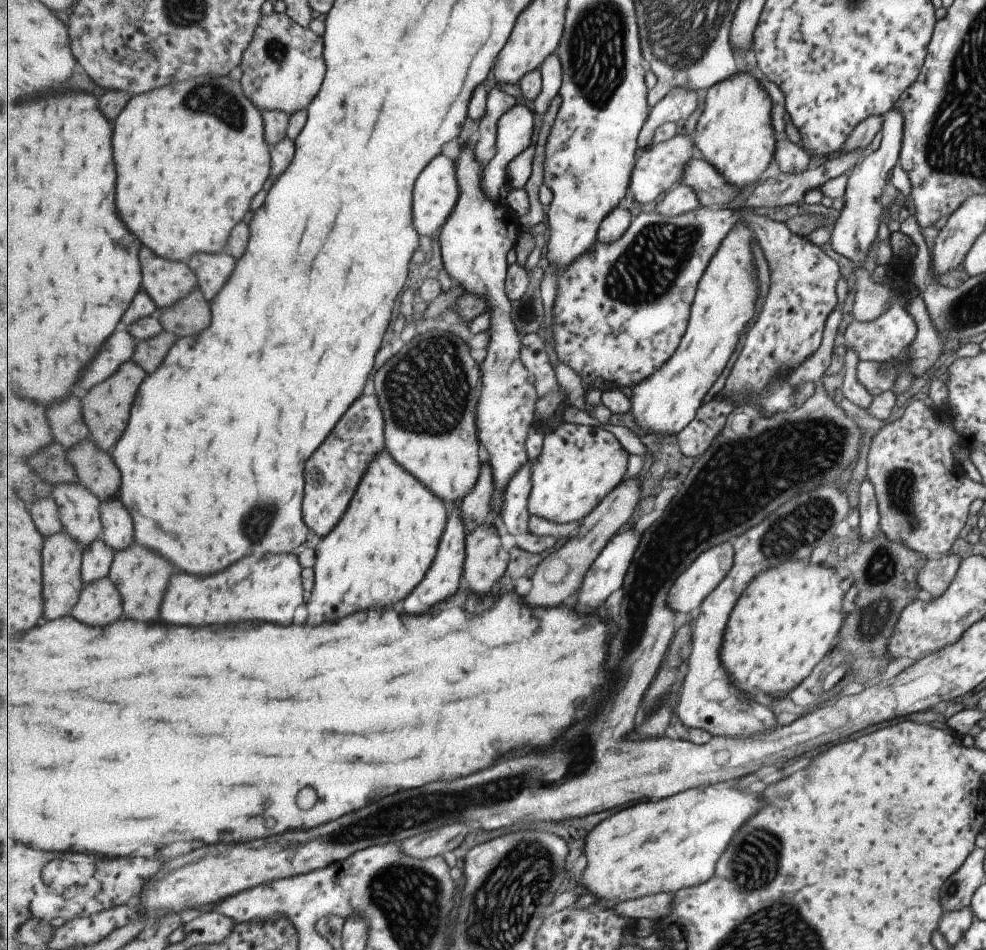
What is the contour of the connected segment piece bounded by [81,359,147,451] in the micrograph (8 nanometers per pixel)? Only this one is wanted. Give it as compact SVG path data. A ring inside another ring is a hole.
M129 359L125 366L119 368L119 372L115 372L111 376L111 380L105 380L105 382L97 384L97 388L90 388L87 392L81 393L84 419L90 428L91 438L104 451L109 451L109 448L125 432L133 400L135 400L145 376L147 376L145 369L133 362L133 359Z

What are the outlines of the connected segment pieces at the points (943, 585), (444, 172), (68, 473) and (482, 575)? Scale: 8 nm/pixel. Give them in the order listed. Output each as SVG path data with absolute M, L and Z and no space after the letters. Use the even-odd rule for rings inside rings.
M953 554L925 559L916 574L916 581L921 589L936 599L945 592L962 560Z
M441 154L417 180L417 228L421 236L440 232L459 198L458 170L455 162Z
M58 440L53 441L28 462L53 488L59 483L79 482L78 472L68 459L68 451Z
M489 521L466 537L464 576L477 594L489 594L505 574L510 561L510 550L503 546L497 525Z

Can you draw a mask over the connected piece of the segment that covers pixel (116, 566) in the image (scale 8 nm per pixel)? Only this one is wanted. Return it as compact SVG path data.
M133 542L127 550L115 552L110 579L121 590L125 602L125 614L143 622L157 620L159 608L161 608L161 594L165 594L173 572L175 572L175 566L169 560L165 560L165 556L149 548L143 548L137 542Z

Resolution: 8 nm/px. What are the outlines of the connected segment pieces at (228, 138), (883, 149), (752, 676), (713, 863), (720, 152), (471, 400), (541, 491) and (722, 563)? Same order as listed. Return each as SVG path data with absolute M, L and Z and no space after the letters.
M197 75L183 82L171 83L133 96L127 103L127 108L117 118L117 140L113 140L113 144L117 144L117 170L121 172L121 184L117 184L117 204L121 204L121 216L125 216L125 224L129 224L129 230L133 234L137 232L145 246L153 248L157 256L165 256L169 260L187 262L198 252L217 253L227 250L225 242L229 240L233 228L245 218L251 200L257 192L261 192L263 184L271 176L272 147L266 139L264 112L245 94L240 80L228 77Z
M893 109L884 112L883 122L880 126L881 140L876 150L863 154L861 159L847 173L848 179L844 194L842 195L843 207L834 213L833 228L830 232L829 244L835 252L838 252L855 262L863 264L869 255L871 246L876 237L879 222L887 219L885 210L882 211L881 204L877 200L883 194L883 186L887 184L890 170L897 164L897 155L901 142L902 118L901 111Z
M801 559L780 562L749 583L733 609L722 647L725 666L746 695L757 701L763 694L787 694L809 676L835 642L843 622L843 582L834 568Z
M727 781L716 786L697 787L665 798L659 802L645 802L633 808L621 810L617 816L601 822L589 838L584 851L587 866L576 879L587 892L607 905L621 901L632 901L659 893L678 893L681 890L704 885L715 874L721 855L733 840L733 834L743 824L763 808L760 794L741 792L735 788L735 781Z
M749 71L739 73L712 86L704 100L704 110L693 134L702 158L713 163L730 183L747 186L765 172L773 154L773 128L771 128L771 100L765 88Z
M437 327L404 344L377 372L377 398L384 409L386 448L410 473L452 506L461 504L471 494L484 463L477 416L482 395L482 368L471 353L473 350L463 338Z
M563 423L555 430L547 428L542 453L532 466L529 514L559 524L581 522L626 479L629 455L619 438L603 426Z
M733 542L715 545L702 553L673 585L668 598L670 607L688 615L700 608L733 568L735 553Z

